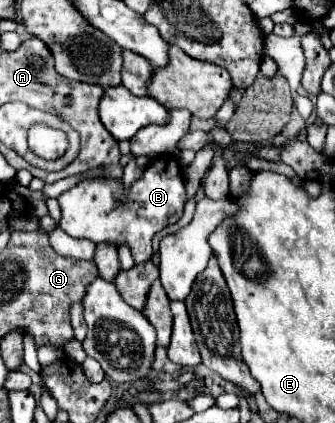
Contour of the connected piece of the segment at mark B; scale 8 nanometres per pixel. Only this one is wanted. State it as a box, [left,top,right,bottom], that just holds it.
[57,159,185,265]

